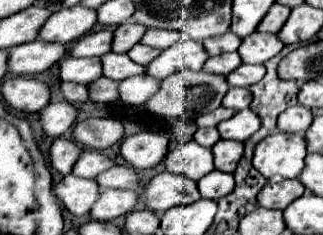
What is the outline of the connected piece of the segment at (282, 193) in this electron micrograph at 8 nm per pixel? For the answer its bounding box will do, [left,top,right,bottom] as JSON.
[258,179,304,209]

